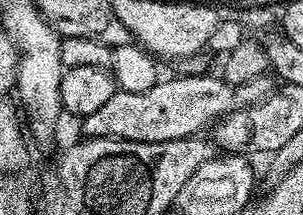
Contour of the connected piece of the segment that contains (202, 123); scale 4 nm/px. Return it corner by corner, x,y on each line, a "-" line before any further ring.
179,75
179,80
159,79
147,92
116,90
96,114
88,114
81,121
87,137
103,136
105,140
131,140
132,142
168,142
189,140
211,127
215,122
237,108
249,108
266,99
272,91
271,77
263,75
254,81
234,87
221,75

